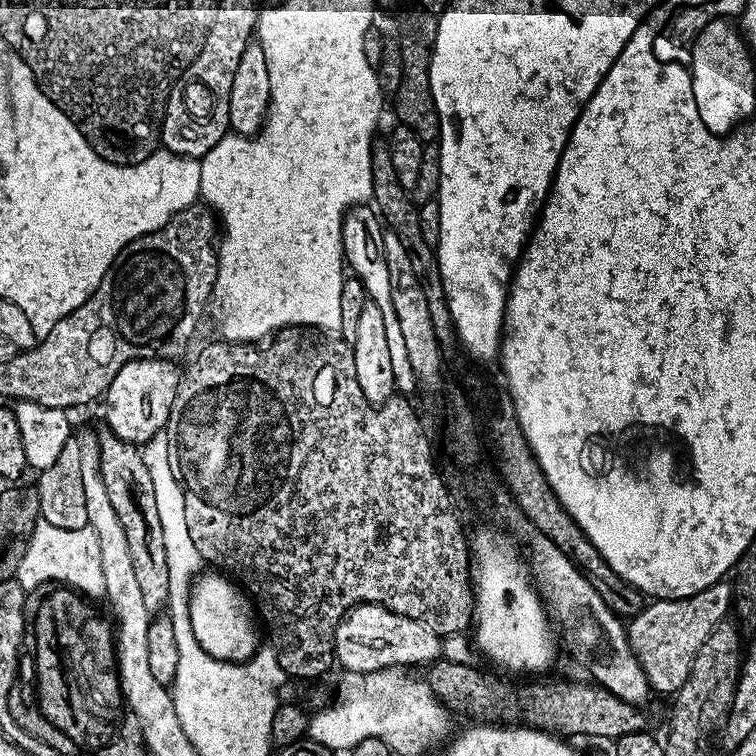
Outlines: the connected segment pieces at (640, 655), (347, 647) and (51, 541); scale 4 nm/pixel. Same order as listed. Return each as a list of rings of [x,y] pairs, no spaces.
[[[727,579],[714,582],[706,586],[706,590],[698,590],[690,598],[681,600],[657,600],[645,603],[644,608],[637,616],[631,617],[627,621],[627,634],[629,645],[633,650],[638,662],[645,671],[649,686],[653,693],[668,692],[674,694],[686,682],[686,674],[690,674],[690,666],[694,666],[694,658],[698,650],[702,650],[702,642],[710,638],[714,626],[718,626],[720,621],[729,615],[733,607],[733,585]]]
[[[357,604],[336,627],[334,660],[337,665],[341,664],[344,672],[370,672],[382,670],[384,667],[413,666],[412,664],[428,666],[441,659],[441,641],[441,637],[414,618],[406,618],[380,604]]]
[[[42,518],[34,526],[34,534],[26,546],[26,554],[22,554],[22,566],[18,566],[18,574],[15,579],[25,590],[32,590],[35,584],[48,584],[51,580],[57,580],[55,582],[57,585],[67,586],[85,597],[103,597],[106,581],[102,575],[102,554],[98,550],[98,534],[94,534],[94,530],[89,527],[78,530],[62,530],[62,526],[50,526],[50,522],[46,522]]]

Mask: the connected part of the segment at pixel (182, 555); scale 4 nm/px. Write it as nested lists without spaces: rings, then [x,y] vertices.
[[[167,435],[150,438],[147,444],[143,445],[142,455],[146,470],[150,470],[150,482],[154,482],[154,499],[158,501],[158,522],[162,522],[162,534],[166,534],[166,566],[170,566],[170,586],[174,590],[189,589],[194,582],[192,572],[201,571],[202,561],[194,541],[190,538],[190,530],[186,530],[184,491],[176,479],[176,469],[170,466]]]

